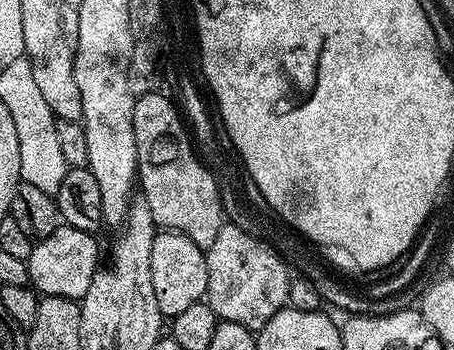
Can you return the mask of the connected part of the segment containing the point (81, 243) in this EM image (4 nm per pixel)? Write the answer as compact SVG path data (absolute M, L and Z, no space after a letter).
M61 225L49 233L49 237L38 240L32 246L27 260L30 286L34 287L40 296L52 295L81 301L85 293L89 293L89 285L93 282L96 271L100 270L99 243L90 231L73 229Z

